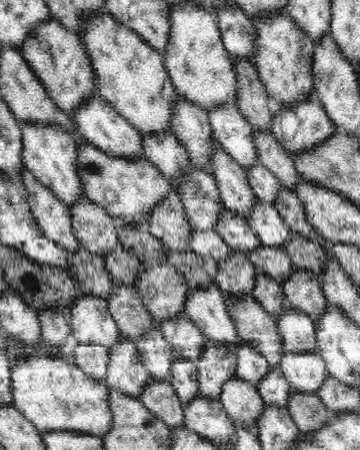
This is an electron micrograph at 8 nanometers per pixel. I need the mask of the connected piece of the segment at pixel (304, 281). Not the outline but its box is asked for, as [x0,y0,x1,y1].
[281,268,329,321]

